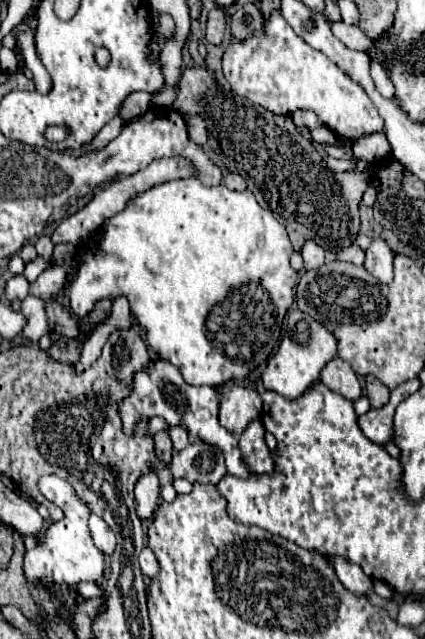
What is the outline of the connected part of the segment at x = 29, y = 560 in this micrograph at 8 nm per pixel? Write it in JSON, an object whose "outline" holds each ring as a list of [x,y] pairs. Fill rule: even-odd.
{"outline":[[[54,474],[42,476],[38,480],[40,492],[46,492],[44,496],[58,504],[64,510],[64,518],[54,522],[46,532],[43,539],[38,541],[36,547],[26,552],[23,560],[23,570],[28,582],[43,584],[58,583],[66,586],[76,586],[78,582],[98,582],[104,574],[104,554],[94,546],[88,528],[88,518],[92,510],[88,510],[88,504],[82,502],[74,490],[74,486]]]}

